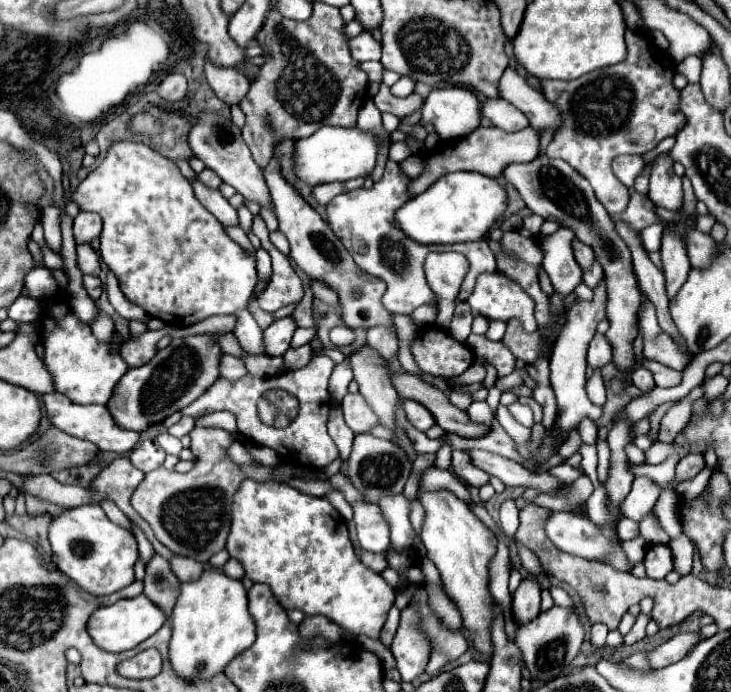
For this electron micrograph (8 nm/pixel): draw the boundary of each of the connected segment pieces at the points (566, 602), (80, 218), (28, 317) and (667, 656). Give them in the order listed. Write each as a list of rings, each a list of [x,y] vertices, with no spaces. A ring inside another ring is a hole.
[[[551,586],[549,588],[549,592],[551,592],[551,596],[553,597],[555,605],[564,606],[571,608],[574,606],[573,599],[561,588],[561,586]]]
[[[79,212],[75,222],[73,222],[73,236],[77,244],[85,244],[91,242],[93,238],[97,238],[101,234],[103,228],[103,220],[97,214],[87,214],[87,212]]]
[[[19,296],[11,308],[9,308],[9,318],[15,322],[33,322],[39,316],[39,302],[29,298],[29,296]]]
[[[683,632],[683,634],[673,636],[671,640],[663,642],[661,646],[657,646],[655,650],[649,652],[651,668],[665,668],[665,666],[685,658],[697,646],[699,640],[701,640],[701,636],[695,632]]]

